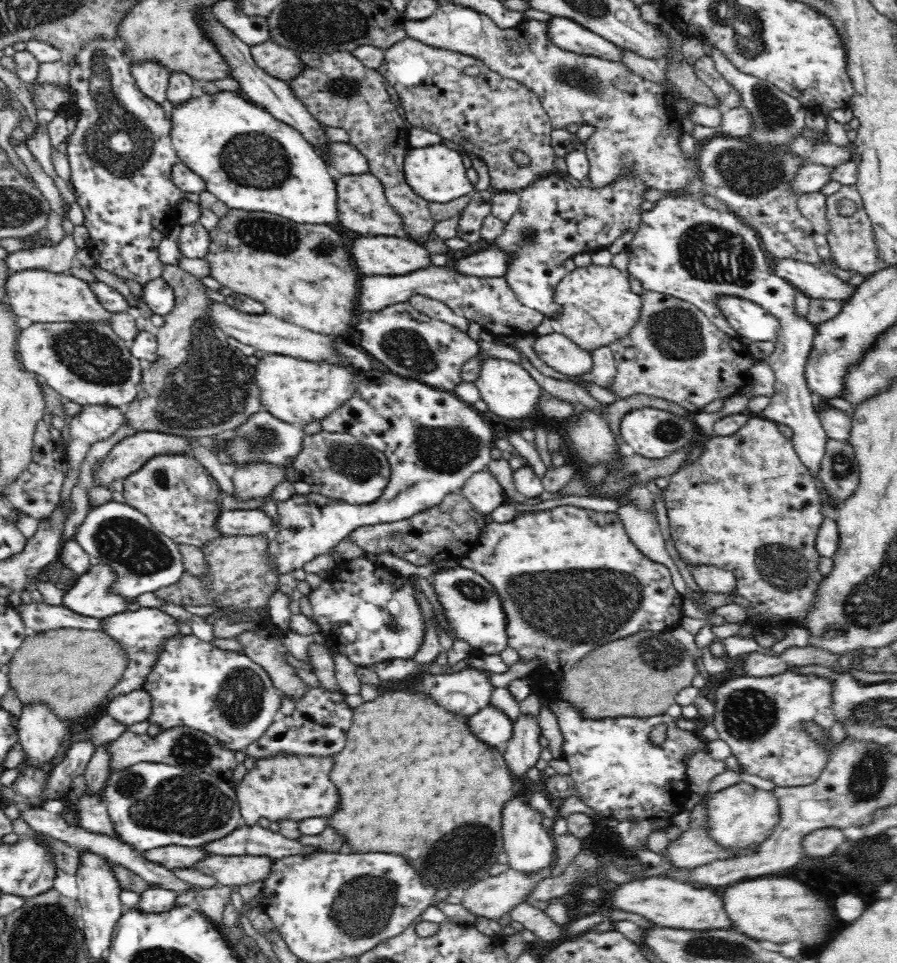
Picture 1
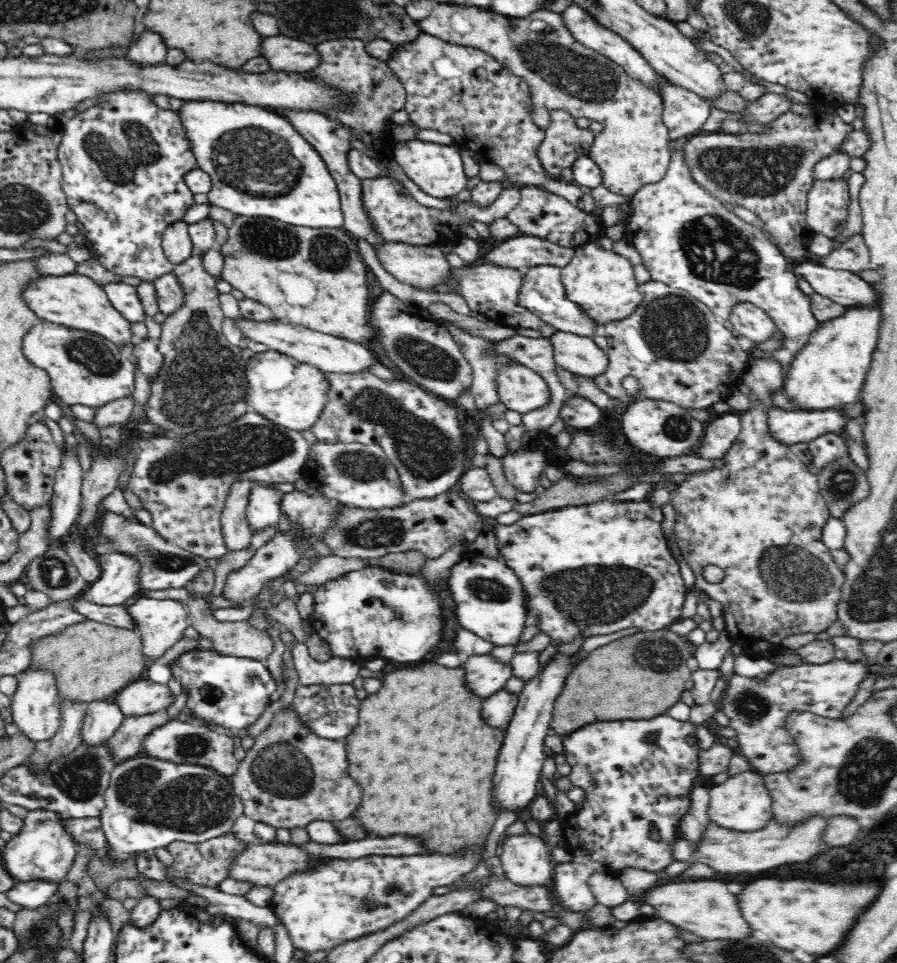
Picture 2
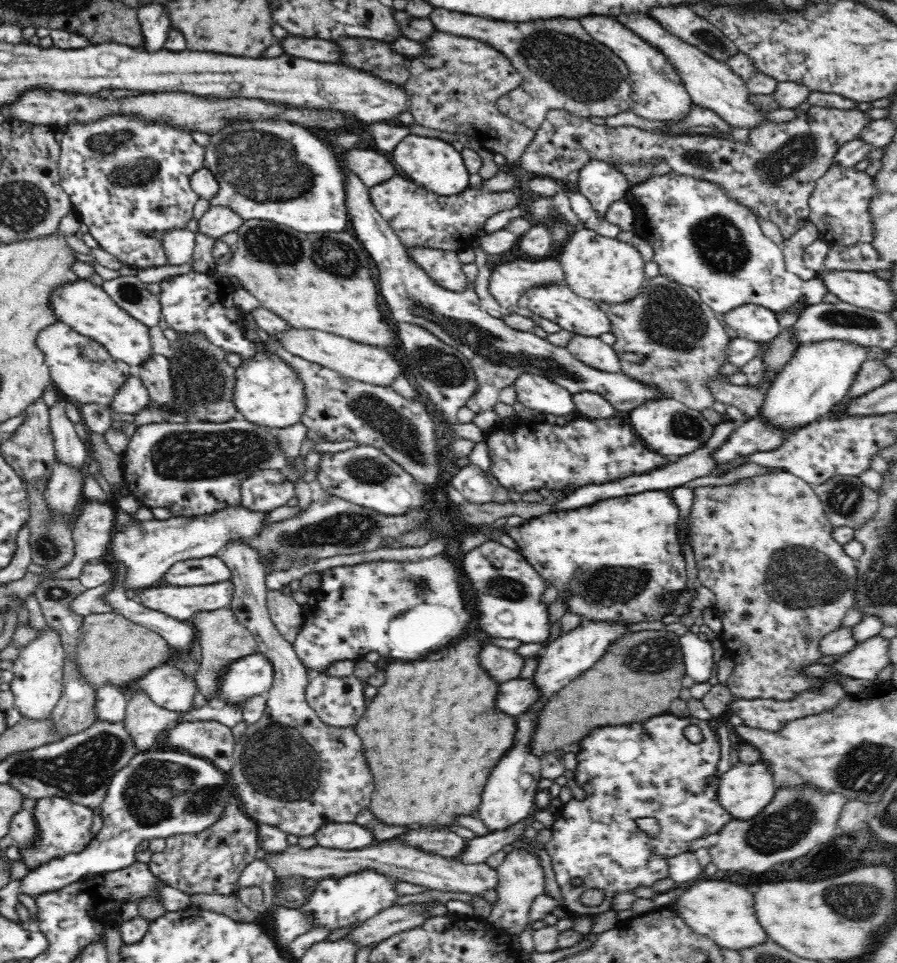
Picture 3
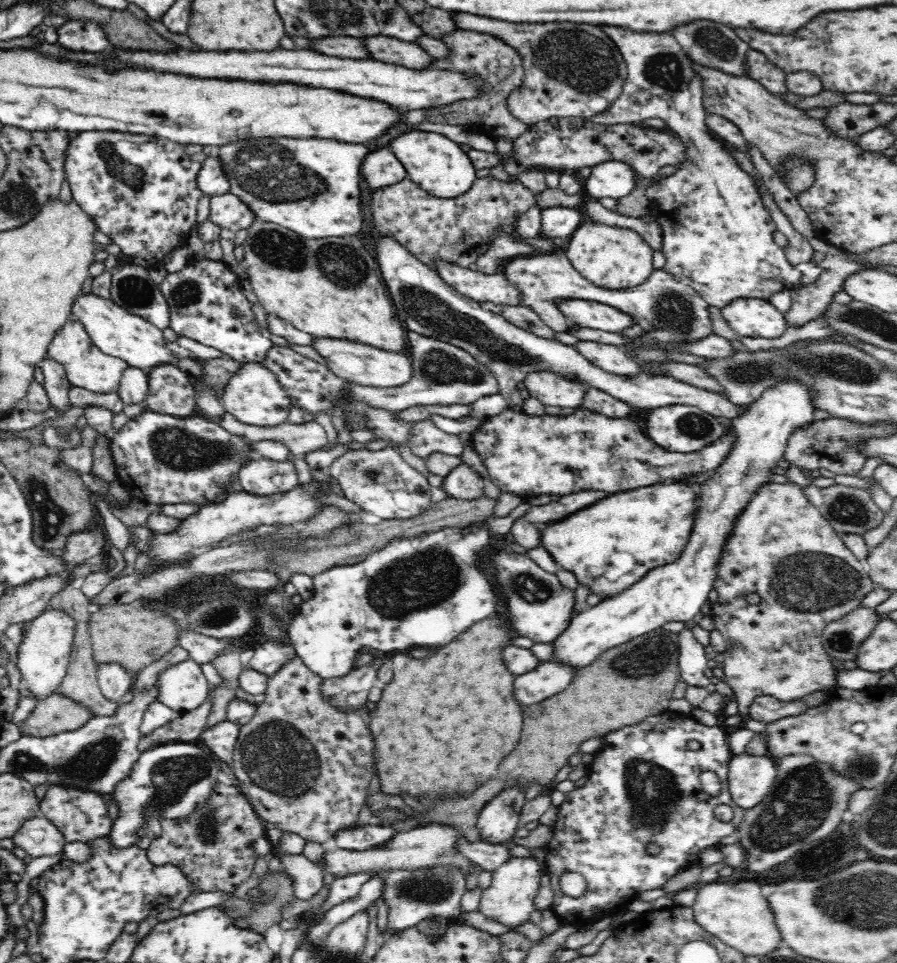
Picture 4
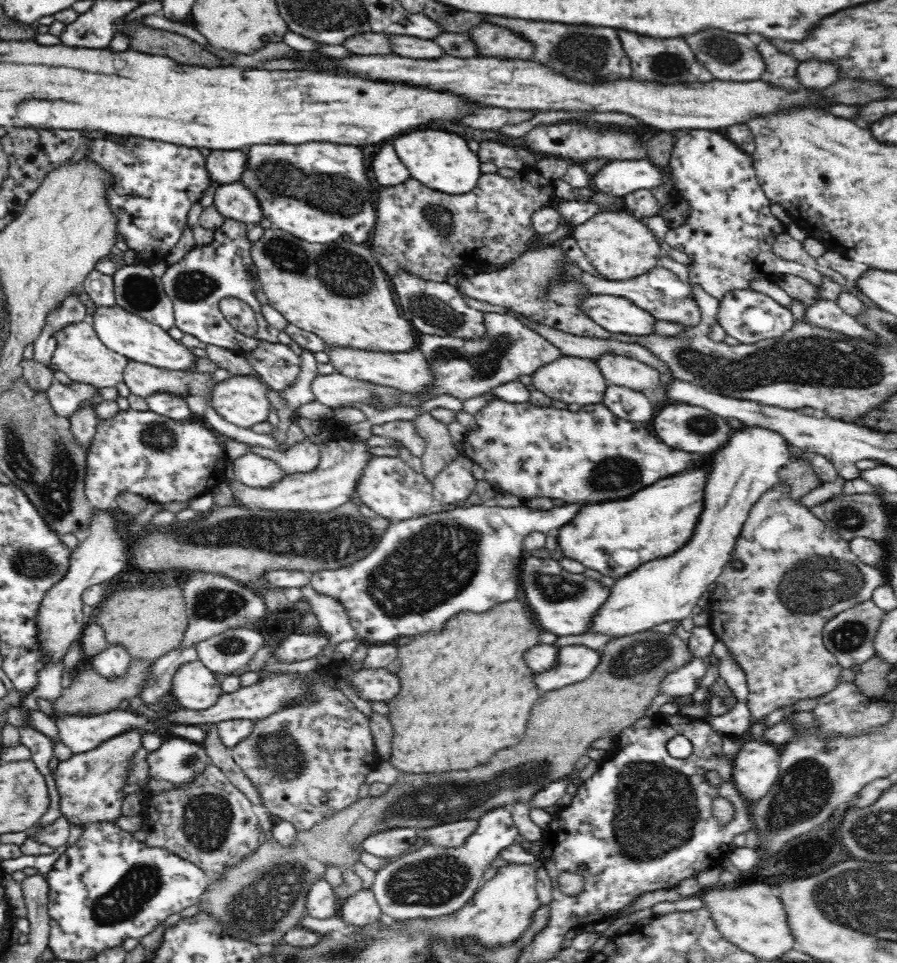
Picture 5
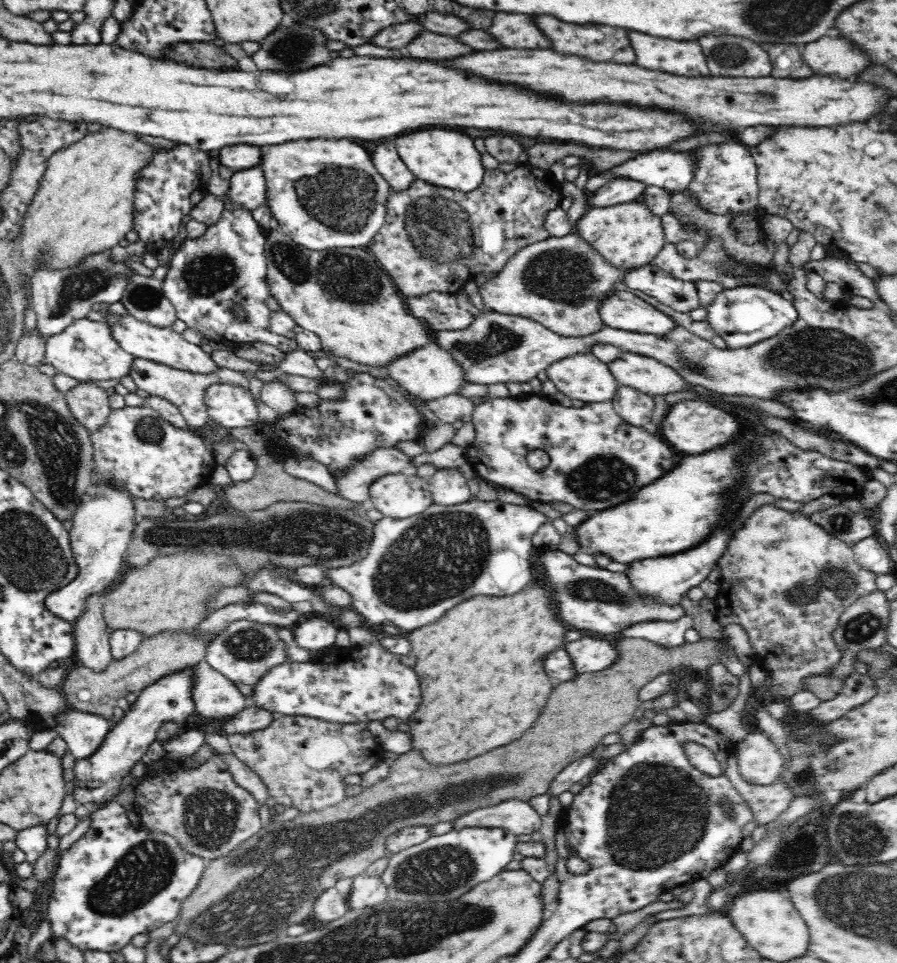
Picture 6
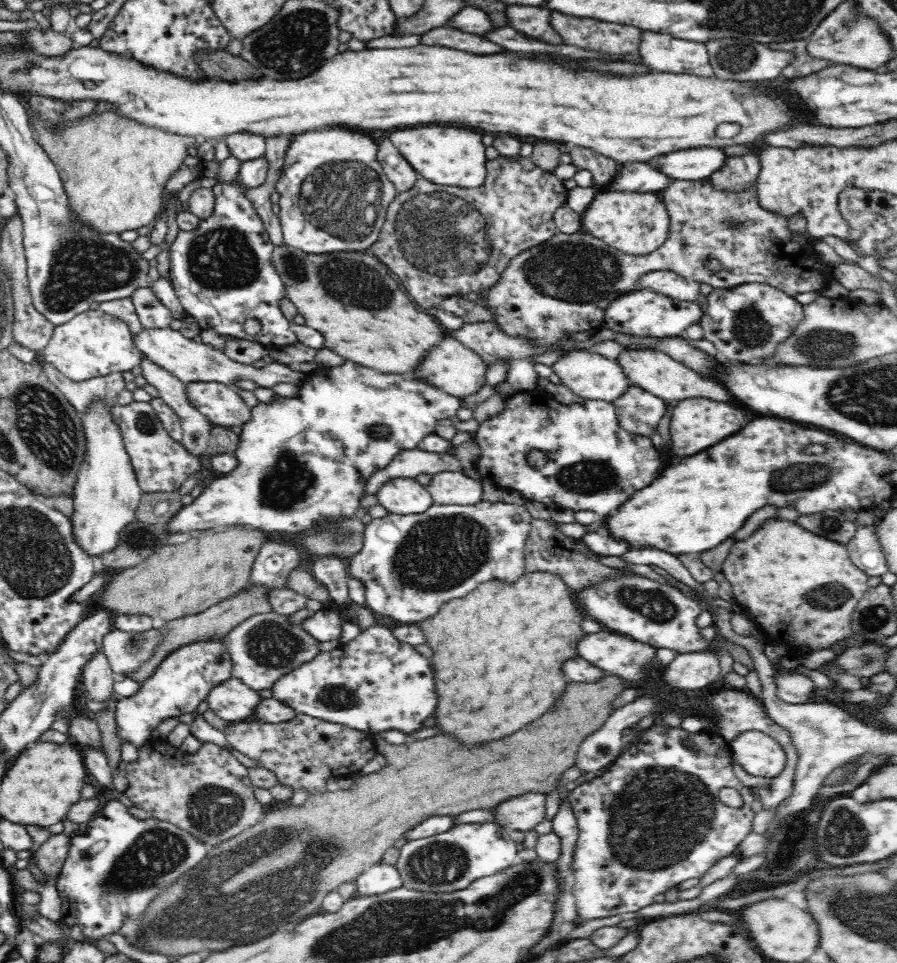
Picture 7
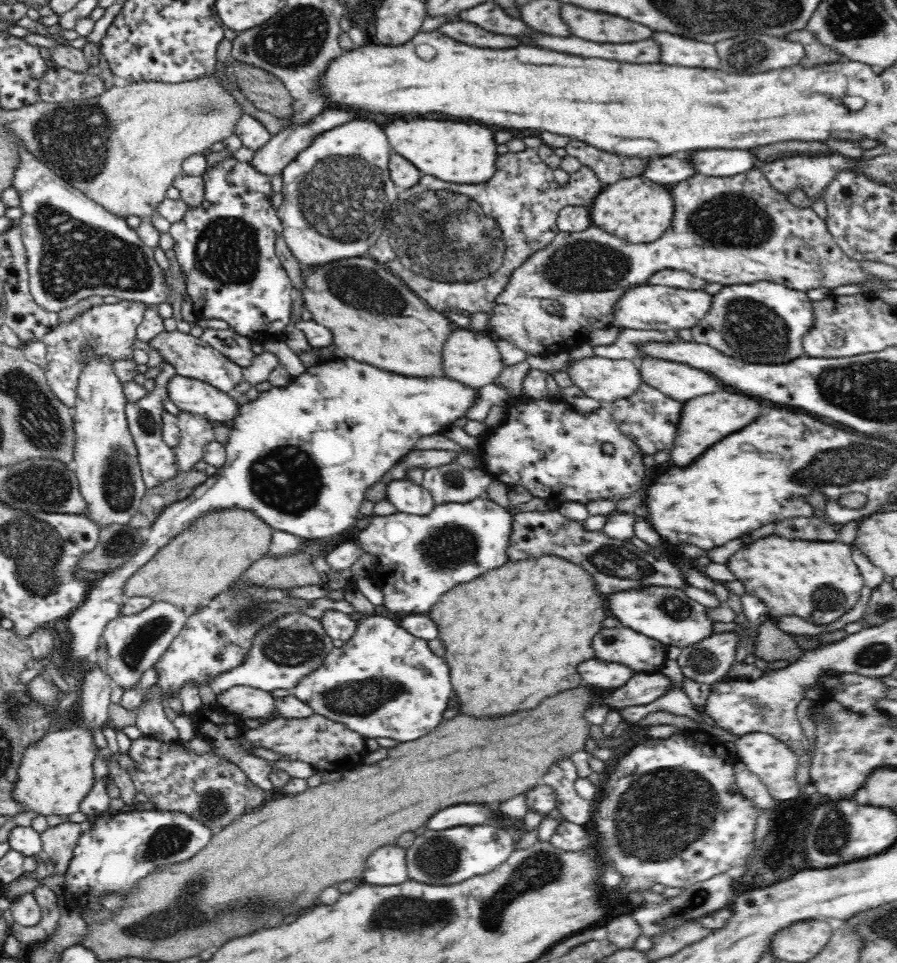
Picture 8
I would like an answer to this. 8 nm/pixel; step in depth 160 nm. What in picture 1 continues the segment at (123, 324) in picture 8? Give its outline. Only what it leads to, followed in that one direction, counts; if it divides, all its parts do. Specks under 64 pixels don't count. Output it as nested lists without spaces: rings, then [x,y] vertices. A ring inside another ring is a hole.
[[[108,322],[33,323],[20,331],[17,345],[24,367],[48,384],[59,398],[81,406],[100,405],[123,409],[139,395],[139,385],[143,374],[140,360],[132,355],[129,344],[114,332]]]

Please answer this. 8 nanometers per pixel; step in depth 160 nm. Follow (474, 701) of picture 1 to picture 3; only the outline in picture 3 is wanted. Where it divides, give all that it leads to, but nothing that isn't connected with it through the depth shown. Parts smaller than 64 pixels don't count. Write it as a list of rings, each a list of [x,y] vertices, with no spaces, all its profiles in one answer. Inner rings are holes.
[[[487,643],[484,648],[484,664],[488,664],[488,672],[500,682],[506,682],[520,677],[525,660],[515,649],[506,649],[502,646]]]

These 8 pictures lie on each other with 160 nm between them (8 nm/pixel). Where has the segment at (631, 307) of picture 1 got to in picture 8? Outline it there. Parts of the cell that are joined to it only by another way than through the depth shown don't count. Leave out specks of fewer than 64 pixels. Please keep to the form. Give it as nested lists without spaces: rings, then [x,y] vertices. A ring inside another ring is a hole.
[[[638,175],[622,177],[594,199],[590,206],[593,225],[600,227],[628,241],[656,240],[670,225],[674,216],[674,197],[670,186],[665,186]]]

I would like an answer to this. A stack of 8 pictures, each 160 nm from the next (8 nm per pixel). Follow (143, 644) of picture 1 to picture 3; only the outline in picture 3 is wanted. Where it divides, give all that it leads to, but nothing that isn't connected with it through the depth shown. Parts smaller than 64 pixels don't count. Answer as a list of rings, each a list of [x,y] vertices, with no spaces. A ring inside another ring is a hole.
[[[230,580],[205,585],[166,585],[142,588],[137,591],[137,599],[152,609],[191,621],[198,612],[228,608],[232,591]]]

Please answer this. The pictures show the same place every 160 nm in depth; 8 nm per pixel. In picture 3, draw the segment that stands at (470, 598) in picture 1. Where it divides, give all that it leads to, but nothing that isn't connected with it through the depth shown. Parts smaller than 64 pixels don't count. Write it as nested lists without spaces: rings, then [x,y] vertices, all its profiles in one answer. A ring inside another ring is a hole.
[[[487,540],[477,548],[466,553],[462,560],[464,577],[471,584],[475,599],[476,623],[478,630],[483,630],[492,638],[516,638],[526,644],[546,644],[550,640],[550,605],[544,602],[548,584],[544,577],[532,567],[532,563],[522,553],[512,550],[494,540]]]

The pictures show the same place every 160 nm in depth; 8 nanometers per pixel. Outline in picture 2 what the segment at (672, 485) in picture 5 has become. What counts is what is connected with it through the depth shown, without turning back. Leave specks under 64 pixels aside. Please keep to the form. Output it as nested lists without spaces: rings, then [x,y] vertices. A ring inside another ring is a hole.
[[[608,499],[520,517],[512,526],[496,522],[491,531],[497,540],[499,558],[516,572],[520,584],[528,584],[528,592],[532,592],[532,598],[524,596],[528,616],[534,620],[539,633],[548,635],[554,641],[550,643],[559,647],[579,637],[586,640],[627,628],[654,632],[678,620],[688,591],[678,562],[670,556],[660,524],[660,508],[652,508],[648,502],[610,502]]]

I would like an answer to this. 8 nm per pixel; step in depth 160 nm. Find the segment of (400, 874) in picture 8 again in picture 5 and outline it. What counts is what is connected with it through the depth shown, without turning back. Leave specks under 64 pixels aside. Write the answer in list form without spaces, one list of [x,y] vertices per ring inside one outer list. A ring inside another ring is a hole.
[[[360,888],[341,902],[340,917],[346,924],[363,925],[382,916],[382,910],[374,896],[373,889]]]

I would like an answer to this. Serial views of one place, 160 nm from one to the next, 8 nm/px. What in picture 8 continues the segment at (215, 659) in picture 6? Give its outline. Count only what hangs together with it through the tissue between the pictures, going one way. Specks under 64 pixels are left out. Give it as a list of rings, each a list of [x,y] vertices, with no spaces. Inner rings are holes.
[[[286,614],[266,628],[260,628],[255,644],[242,664],[216,675],[209,681],[212,692],[222,694],[236,685],[250,685],[268,692],[278,688],[296,688],[302,678],[322,666],[326,656],[332,652],[333,639],[324,631],[319,618],[303,614]]]

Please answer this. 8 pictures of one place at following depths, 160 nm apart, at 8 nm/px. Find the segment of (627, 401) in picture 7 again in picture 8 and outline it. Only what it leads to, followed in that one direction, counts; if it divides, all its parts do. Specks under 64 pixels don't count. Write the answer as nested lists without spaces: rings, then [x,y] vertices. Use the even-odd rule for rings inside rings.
[[[642,384],[634,395],[616,400],[608,407],[612,419],[622,433],[630,439],[641,454],[656,454],[664,450],[672,450],[674,442],[679,434],[680,422],[682,421],[682,412],[684,412],[685,402],[680,402],[663,394],[660,390],[653,388],[648,384]]]

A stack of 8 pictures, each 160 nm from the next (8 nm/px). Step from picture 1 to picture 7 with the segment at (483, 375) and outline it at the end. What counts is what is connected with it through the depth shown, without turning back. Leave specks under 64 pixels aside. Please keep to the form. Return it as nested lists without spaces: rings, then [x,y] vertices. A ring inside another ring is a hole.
[[[573,350],[570,355],[558,360],[551,367],[554,373],[560,376],[564,386],[585,400],[600,400],[613,404],[617,399],[624,397],[634,386],[620,362],[616,359],[610,360],[600,353],[591,353],[589,350]]]

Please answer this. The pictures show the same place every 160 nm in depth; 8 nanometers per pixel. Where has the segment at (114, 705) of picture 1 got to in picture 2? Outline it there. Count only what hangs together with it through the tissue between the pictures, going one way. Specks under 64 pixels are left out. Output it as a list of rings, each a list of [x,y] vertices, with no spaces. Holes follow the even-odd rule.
[[[147,677],[119,689],[112,699],[120,707],[124,718],[165,712],[173,703],[167,685],[156,683]]]

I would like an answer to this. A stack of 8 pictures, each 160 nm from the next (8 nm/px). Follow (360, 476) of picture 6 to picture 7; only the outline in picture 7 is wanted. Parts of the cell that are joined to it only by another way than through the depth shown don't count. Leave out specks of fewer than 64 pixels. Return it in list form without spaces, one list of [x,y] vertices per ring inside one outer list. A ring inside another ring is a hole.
[[[416,447],[399,452],[384,470],[372,474],[366,484],[367,494],[375,495],[392,479],[415,478],[418,474],[438,474],[463,470],[458,459],[450,453],[428,452]]]

